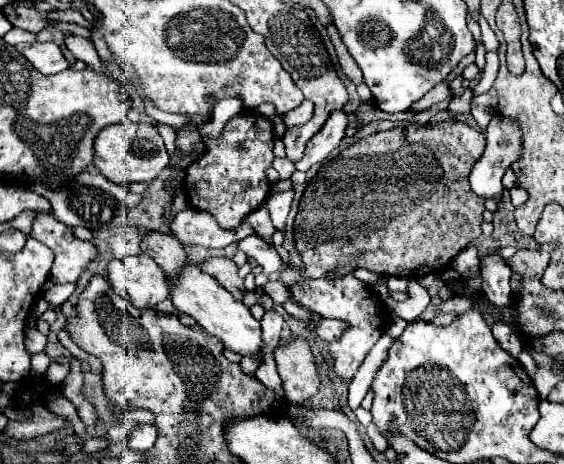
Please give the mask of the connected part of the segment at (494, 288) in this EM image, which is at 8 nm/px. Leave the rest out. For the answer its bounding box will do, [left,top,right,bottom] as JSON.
[480,255,512,307]

